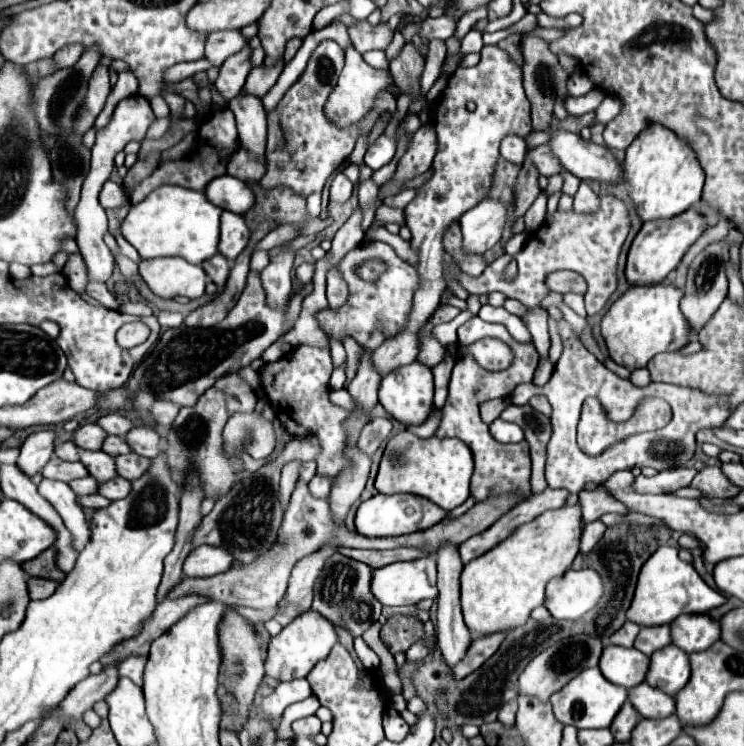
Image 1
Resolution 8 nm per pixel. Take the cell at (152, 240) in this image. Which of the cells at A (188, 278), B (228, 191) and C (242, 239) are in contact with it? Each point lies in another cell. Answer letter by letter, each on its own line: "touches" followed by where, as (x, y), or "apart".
A: touches (173, 255)
B: touches (212, 201)
C: touches (219, 230)

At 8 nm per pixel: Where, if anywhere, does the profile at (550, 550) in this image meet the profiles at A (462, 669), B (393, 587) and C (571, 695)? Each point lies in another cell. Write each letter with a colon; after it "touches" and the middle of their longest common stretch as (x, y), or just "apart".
A: touches (489, 635)
B: apart
C: apart

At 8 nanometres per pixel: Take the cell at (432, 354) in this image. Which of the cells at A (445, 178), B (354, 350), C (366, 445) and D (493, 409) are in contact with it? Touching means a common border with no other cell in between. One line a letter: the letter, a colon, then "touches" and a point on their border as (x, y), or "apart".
A: touches (420, 339)
B: apart
C: apart
D: apart

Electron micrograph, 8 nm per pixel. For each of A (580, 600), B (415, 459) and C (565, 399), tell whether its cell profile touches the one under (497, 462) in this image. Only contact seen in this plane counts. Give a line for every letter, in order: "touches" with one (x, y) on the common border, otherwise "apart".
A: apart
B: touches (471, 453)
C: touches (519, 384)

